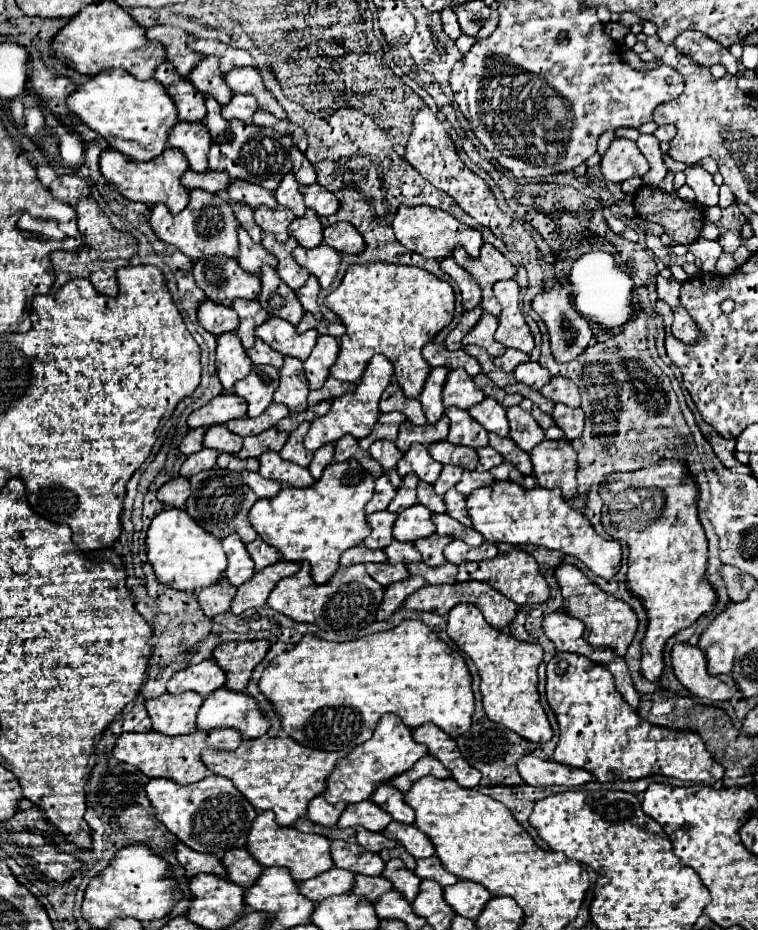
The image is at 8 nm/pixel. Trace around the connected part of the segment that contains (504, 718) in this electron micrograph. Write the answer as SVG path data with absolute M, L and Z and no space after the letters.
M454 606L448 614L448 636L466 652L478 668L482 706L492 722L508 726L530 742L548 742L552 728L546 712L538 700L538 664L542 662L544 650L530 642L516 642L508 632L492 628L480 610L474 606Z

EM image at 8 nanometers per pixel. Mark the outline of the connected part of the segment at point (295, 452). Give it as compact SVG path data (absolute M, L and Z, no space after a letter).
M302 422L302 424L298 426L298 430L290 434L286 446L284 446L282 452L280 452L280 456L282 456L284 460L290 460L290 462L294 462L294 464L298 464L298 466L308 466L308 464L310 464L312 452L308 452L308 450L304 448L304 444L302 444L308 428L310 428L310 424L308 424L308 422Z

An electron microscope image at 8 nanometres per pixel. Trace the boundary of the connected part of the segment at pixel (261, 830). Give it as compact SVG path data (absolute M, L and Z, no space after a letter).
M260 812L256 816L256 820L252 822L248 840L246 840L246 850L254 856L256 862L260 862L262 866L270 868L270 866L284 866L290 870L294 882L304 882L308 878L314 878L326 870L332 868L332 858L328 858L328 846L330 840L324 836L316 836L316 834L304 834L298 832L296 828L282 828L274 822L274 814L268 812Z

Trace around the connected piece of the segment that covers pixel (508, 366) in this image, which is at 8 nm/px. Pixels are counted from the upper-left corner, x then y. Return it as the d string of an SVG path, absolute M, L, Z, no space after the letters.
M506 348L506 354L494 358L494 364L500 366L504 372L514 372L514 368L522 362L528 362L530 360L530 354L524 354L524 352L518 352L518 350L512 350L512 348Z

